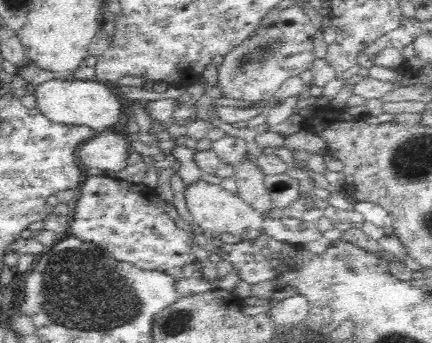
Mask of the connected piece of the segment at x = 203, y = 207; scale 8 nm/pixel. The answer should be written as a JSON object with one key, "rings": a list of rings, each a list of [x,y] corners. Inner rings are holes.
{"rings":[[[199,180],[186,187],[186,206],[193,216],[195,229],[199,233],[207,231],[213,236],[228,236],[233,240],[256,241],[265,236],[263,218],[253,210],[252,206],[246,205],[238,193],[231,194],[219,187]]]}

